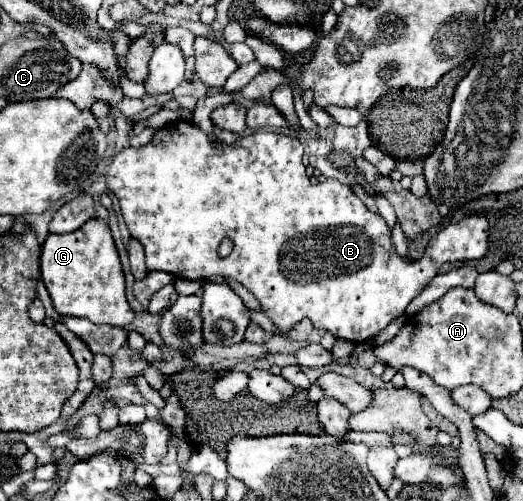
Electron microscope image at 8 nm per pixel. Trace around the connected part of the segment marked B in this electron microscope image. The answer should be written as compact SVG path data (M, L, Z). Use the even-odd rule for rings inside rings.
M173 122L173 124L167 124L167 126L159 128L155 132L153 140L147 146L143 146L139 150L133 150L133 148L121 150L113 158L105 178L107 178L107 188L111 190L113 196L117 196L117 200L121 204L121 212L123 212L123 218L125 218L125 224L127 224L131 236L137 238L143 244L145 262L147 262L149 272L163 270L163 272L169 272L169 274L173 274L177 278L187 278L187 280L207 280L207 278L211 278L215 274L221 274L221 276L231 278L231 280L237 280L259 300L263 312L275 324L279 334L287 334L297 322L301 322L303 318L309 318L315 328L327 330L335 338L343 338L343 340L349 340L349 342L355 342L355 344L371 342L383 328L389 326L389 322L393 322L395 318L399 318L405 312L409 302L437 276L439 268L445 262L479 260L489 250L489 220L479 214L479 216L465 216L465 218L461 218L457 222L451 222L441 232L437 232L429 240L427 248L425 248L425 254L419 260L401 258L397 254L397 250L395 250L393 240L391 240L391 230L389 230L387 222L379 214L371 212L361 202L361 198L357 198L357 194L351 190L351 186L341 184L339 180L325 180L325 182L319 182L319 184L311 184L307 174L305 174L305 166L301 162L301 154L303 154L301 142L297 138L293 138L293 136L285 136L285 134L279 134L279 132L265 132L265 130L261 130L261 132L253 132L249 136L239 138L231 146L223 146L219 142L213 146L209 142L209 138L197 126L193 126L189 122ZM225 238L229 238L233 242L233 252L227 258L221 258L217 254L217 248L219 248L221 240L225 240Z

